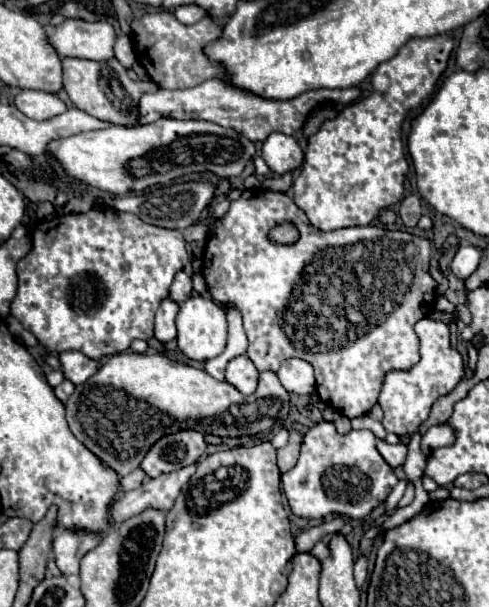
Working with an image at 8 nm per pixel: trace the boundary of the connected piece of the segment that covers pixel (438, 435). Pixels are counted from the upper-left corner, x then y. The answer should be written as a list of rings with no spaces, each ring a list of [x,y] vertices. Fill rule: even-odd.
[[[445,423],[445,425],[437,425],[431,427],[423,437],[421,437],[421,451],[425,455],[429,455],[431,451],[439,449],[439,447],[449,447],[455,443],[455,429]]]

